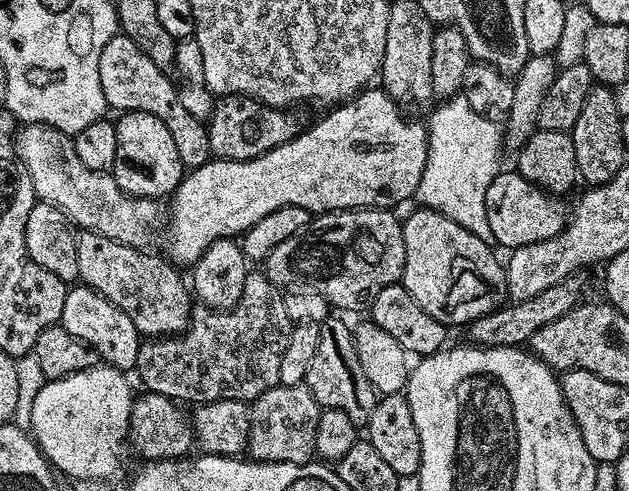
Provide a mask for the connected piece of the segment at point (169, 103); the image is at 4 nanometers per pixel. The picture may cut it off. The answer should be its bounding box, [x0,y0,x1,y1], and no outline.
[97,35,211,170]

